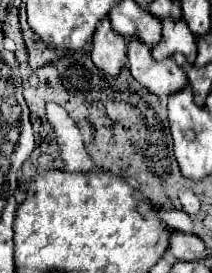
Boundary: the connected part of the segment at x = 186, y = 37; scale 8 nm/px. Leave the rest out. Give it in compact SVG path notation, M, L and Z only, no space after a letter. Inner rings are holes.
M172 18L162 22L162 40L152 46L152 56L156 60L168 58L174 52L182 52L190 64L196 60L196 36L188 30L184 18L180 18L180 22L172 22Z

